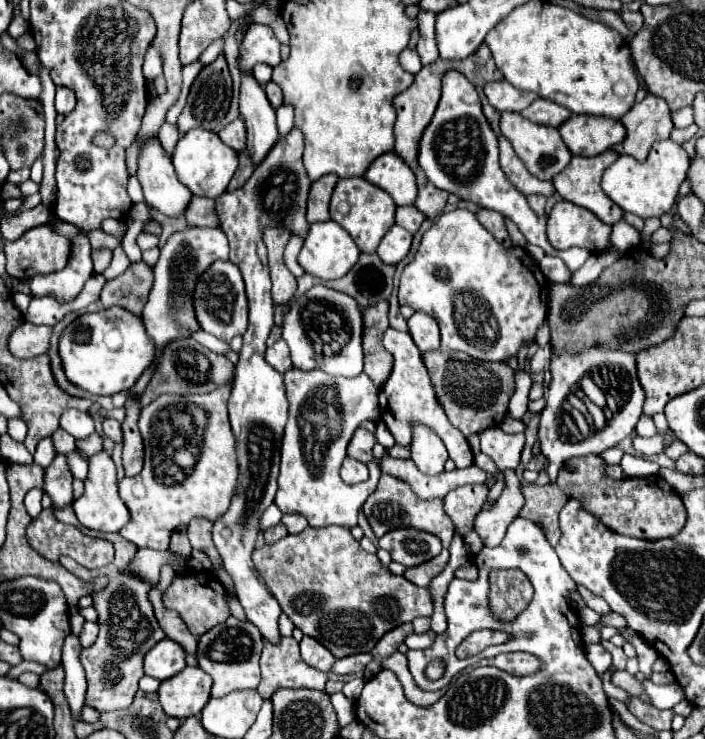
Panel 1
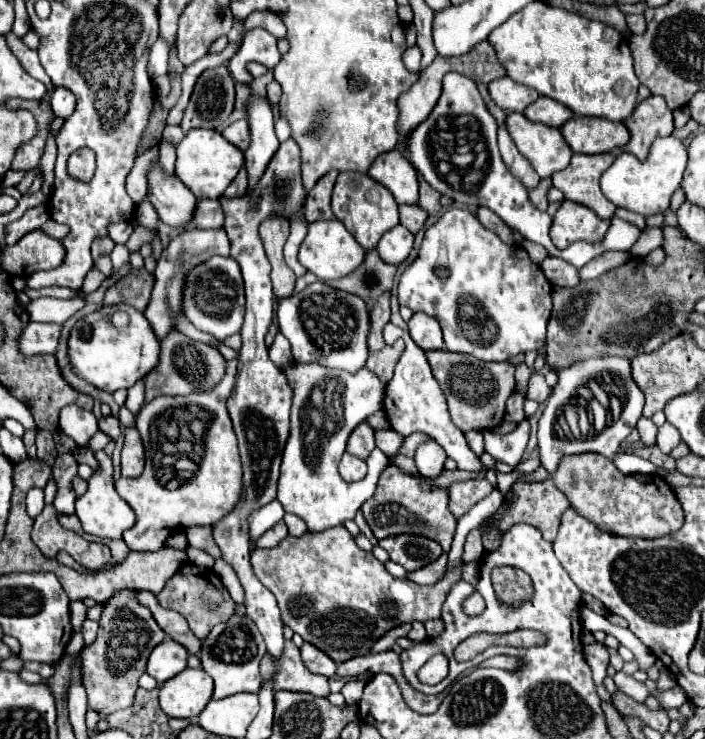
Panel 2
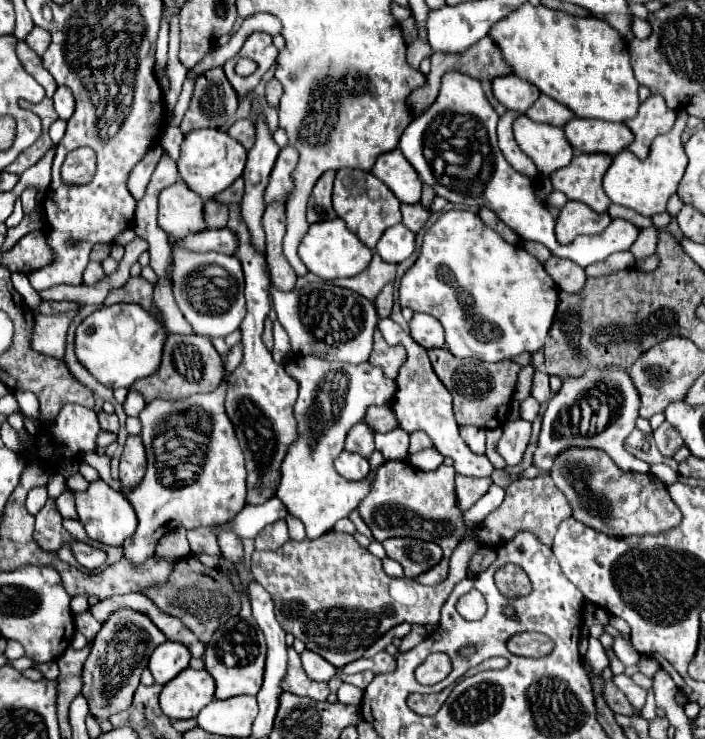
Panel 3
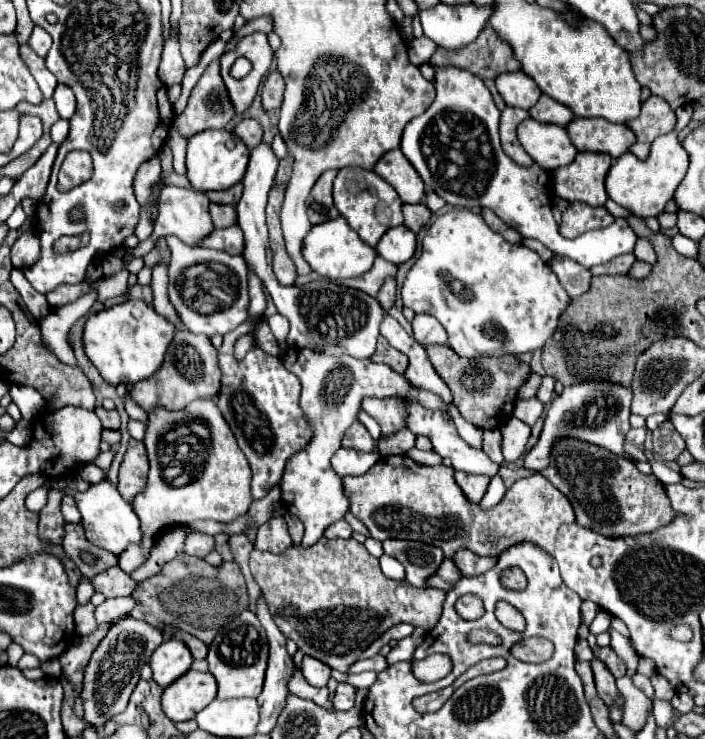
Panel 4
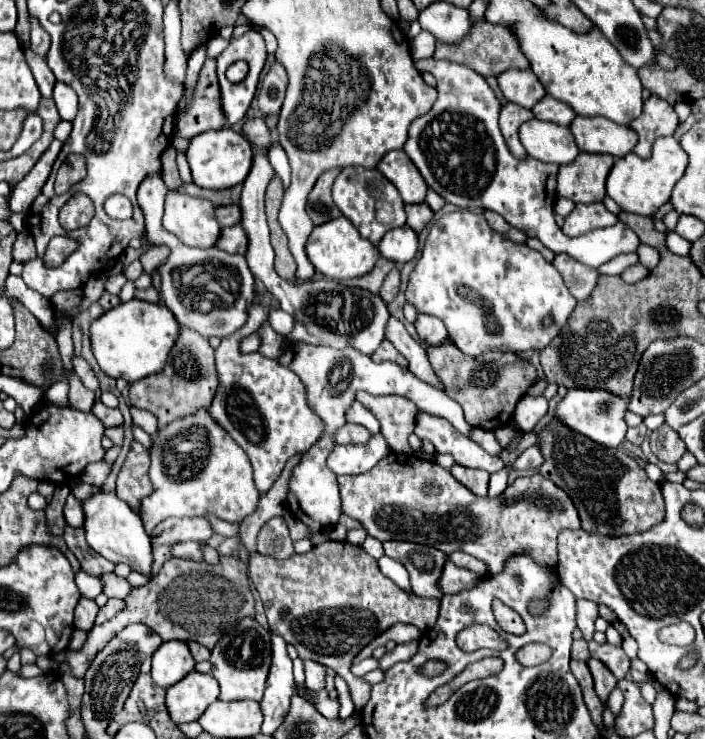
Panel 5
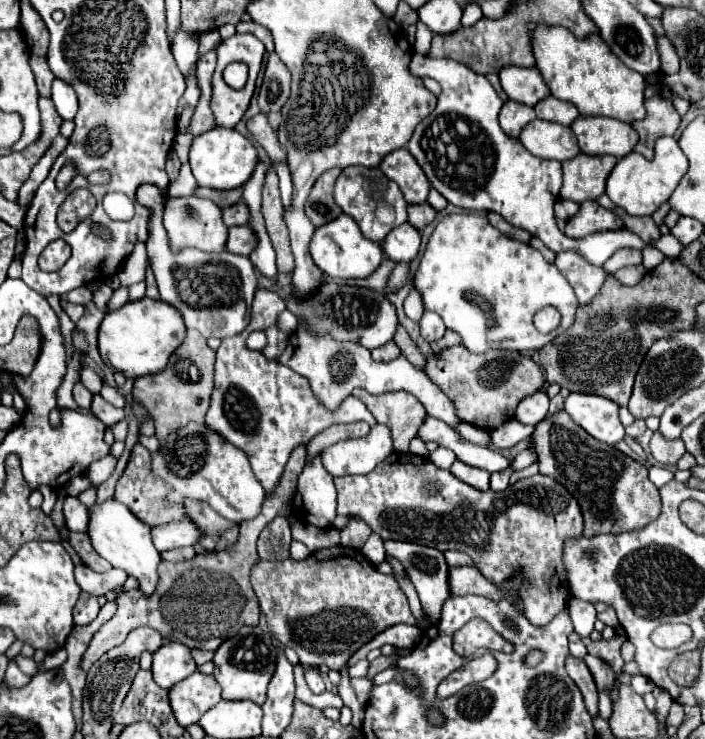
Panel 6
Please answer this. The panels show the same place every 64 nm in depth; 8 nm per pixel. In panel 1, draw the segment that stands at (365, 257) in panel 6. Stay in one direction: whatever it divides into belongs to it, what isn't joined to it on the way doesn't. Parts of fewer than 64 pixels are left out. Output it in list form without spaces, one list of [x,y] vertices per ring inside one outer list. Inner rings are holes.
[[[328,220],[328,222],[318,222],[310,226],[308,236],[298,256],[298,264],[308,274],[318,276],[320,280],[336,280],[336,278],[342,278],[354,266],[354,262],[358,262],[358,256],[360,256],[360,250],[354,244],[352,236],[334,220]]]

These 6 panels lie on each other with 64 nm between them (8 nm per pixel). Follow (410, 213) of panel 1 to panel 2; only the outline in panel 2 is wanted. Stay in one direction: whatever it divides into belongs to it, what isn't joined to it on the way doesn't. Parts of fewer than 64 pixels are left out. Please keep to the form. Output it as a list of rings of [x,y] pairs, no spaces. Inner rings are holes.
[[[416,204],[400,206],[398,210],[400,210],[400,224],[406,226],[412,234],[416,234],[424,226],[424,220],[428,218],[428,214],[420,206],[416,206]]]

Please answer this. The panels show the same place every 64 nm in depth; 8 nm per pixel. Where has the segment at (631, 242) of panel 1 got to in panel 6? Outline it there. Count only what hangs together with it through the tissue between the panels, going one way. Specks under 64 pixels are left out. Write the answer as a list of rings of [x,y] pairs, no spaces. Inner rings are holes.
[[[418,54],[412,56],[409,68],[418,78],[434,78],[442,88],[434,112],[416,126],[408,150],[424,170],[430,186],[450,204],[464,210],[494,210],[512,226],[538,236],[552,252],[574,250],[594,266],[602,266],[620,248],[642,250],[648,246],[628,228],[596,232],[590,238],[568,238],[558,230],[554,218],[554,202],[562,186],[560,162],[532,156],[520,142],[510,140],[500,130],[498,110],[502,108],[502,100],[486,76],[478,76],[452,59]]]

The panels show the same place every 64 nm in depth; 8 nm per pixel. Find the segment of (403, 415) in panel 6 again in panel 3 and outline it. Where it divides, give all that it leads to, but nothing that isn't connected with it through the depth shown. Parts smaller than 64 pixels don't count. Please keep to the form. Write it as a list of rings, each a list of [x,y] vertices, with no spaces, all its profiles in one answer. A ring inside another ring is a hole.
[[[386,404],[370,408],[366,414],[366,422],[374,432],[390,432],[398,426],[398,422],[394,422],[394,414],[390,414],[390,406]]]

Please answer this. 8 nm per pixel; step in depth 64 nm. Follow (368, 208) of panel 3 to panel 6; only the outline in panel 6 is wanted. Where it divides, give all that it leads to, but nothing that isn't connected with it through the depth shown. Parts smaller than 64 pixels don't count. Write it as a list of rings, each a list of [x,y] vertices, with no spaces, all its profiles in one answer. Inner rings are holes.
[[[366,166],[344,168],[334,186],[334,200],[342,208],[344,214],[354,218],[354,222],[360,226],[360,232],[378,244],[384,240],[384,236],[392,228],[406,222],[408,204],[400,192],[400,188],[390,178],[386,178],[380,172],[380,168],[366,168]]]

